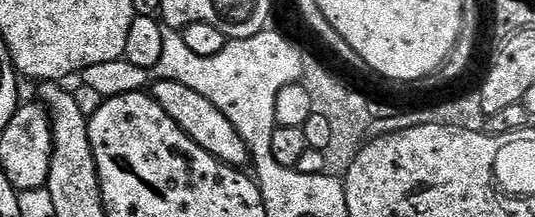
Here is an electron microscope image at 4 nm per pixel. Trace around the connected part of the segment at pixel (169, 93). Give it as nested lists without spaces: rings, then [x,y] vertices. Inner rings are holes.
[[[160,79],[154,87],[153,97],[157,105],[161,105],[161,109],[165,109],[165,113],[173,117],[179,128],[197,145],[201,145],[201,149],[231,167],[243,169],[251,163],[251,151],[245,145],[241,133],[237,133],[233,121],[229,121],[229,117],[225,117],[225,113],[221,113],[221,109],[217,109],[217,105],[213,105],[207,97],[177,80]]]

